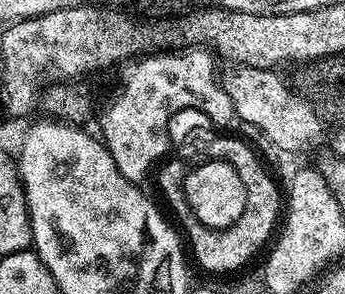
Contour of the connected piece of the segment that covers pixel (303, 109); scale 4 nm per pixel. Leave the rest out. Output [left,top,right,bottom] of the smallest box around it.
[223,65,320,152]

